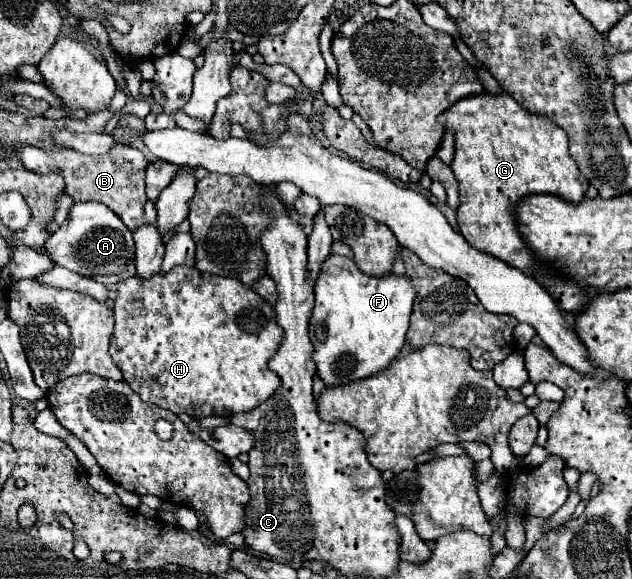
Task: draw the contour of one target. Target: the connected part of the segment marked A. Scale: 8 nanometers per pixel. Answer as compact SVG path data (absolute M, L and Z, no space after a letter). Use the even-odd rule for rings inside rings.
M77 202L59 230L47 238L45 250L59 266L89 276L105 286L115 286L135 276L133 232L105 204Z

